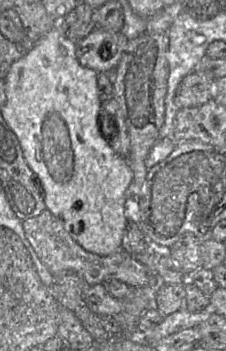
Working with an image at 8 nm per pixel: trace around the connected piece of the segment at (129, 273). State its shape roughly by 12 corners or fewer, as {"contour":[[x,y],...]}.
{"contour":[[48,209],[24,220],[52,273],[88,285],[118,280],[133,289],[155,274],[123,249],[86,251]]}

